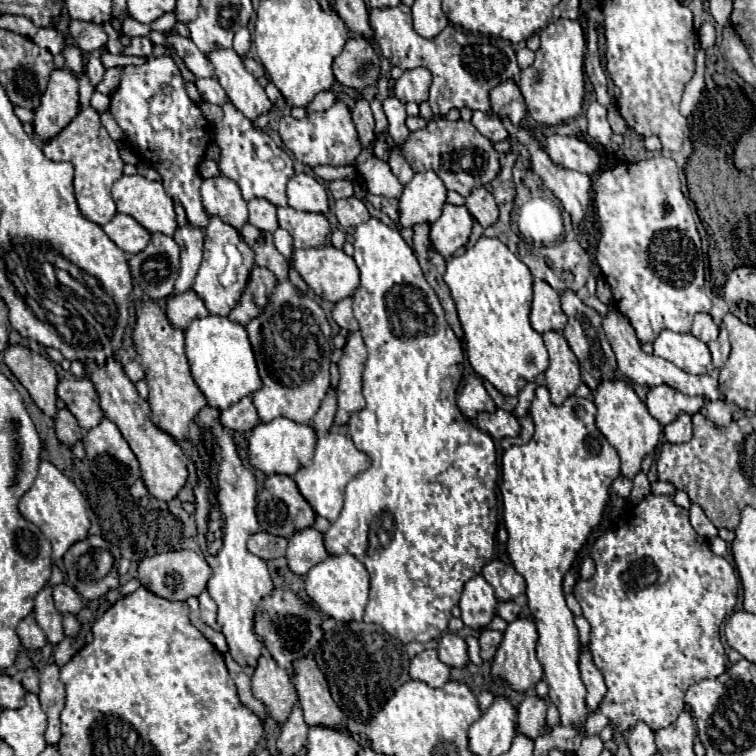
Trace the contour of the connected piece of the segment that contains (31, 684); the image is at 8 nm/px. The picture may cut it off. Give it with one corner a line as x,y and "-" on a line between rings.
28,668
24,672
24,680
22,680
22,686
28,690
28,692
34,692
38,694
40,692
40,682
38,682
38,672
34,668

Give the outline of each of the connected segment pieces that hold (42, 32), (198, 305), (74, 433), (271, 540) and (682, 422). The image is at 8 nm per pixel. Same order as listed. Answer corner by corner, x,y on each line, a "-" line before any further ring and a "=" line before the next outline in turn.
40,28
38,34
32,38
38,46
48,48
54,56
60,53
60,32
56,32
54,28
=
190,290
182,296
172,296
166,302
166,316
170,326
178,330
186,330
194,318
208,316
204,302
=
66,408
60,410
56,416
56,436
66,446
74,446
84,438
84,430
78,426
76,418
=
258,532
248,540
248,552
262,558
262,560
270,560
272,556
280,558
286,554
286,544
288,542
284,538
268,536
268,532
=
682,412
674,422
664,426
664,436
672,444
682,444
692,438
692,414

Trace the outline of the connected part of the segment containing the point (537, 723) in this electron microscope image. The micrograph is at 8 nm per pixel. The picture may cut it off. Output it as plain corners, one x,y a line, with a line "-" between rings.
532,694
526,696
524,702
518,706
518,718
516,718
518,732
534,740
536,736
540,736
544,720
546,720
546,702

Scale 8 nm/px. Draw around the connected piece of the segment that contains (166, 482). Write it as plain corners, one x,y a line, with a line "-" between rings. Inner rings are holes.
108,362
104,364
104,368
96,368
96,364
86,364
86,368
90,370
90,380
94,382
100,394
100,408
104,410
106,418
110,418
118,426
118,430
130,444
132,452
136,454
140,462
140,470
142,470
142,480
148,492
156,500
164,500
164,502
172,500
188,480
188,466
186,466
188,460
182,448
174,442
172,436
168,436
166,432
162,432
158,426
152,424
148,402
140,398
134,384
126,378
126,374
122,372
118,364

